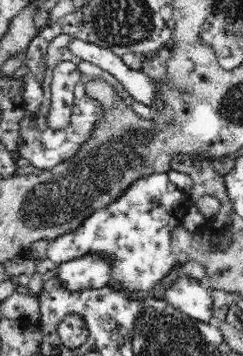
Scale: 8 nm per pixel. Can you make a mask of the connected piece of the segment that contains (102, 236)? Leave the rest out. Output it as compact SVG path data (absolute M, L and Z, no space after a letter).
M168 173L146 175L134 182L120 198L86 218L78 230L50 242L48 259L59 266L96 255L96 258L106 260L112 279L118 281L122 289L146 293L177 264L172 257L171 235L174 228L182 226L183 215L191 203L189 194L178 189Z

